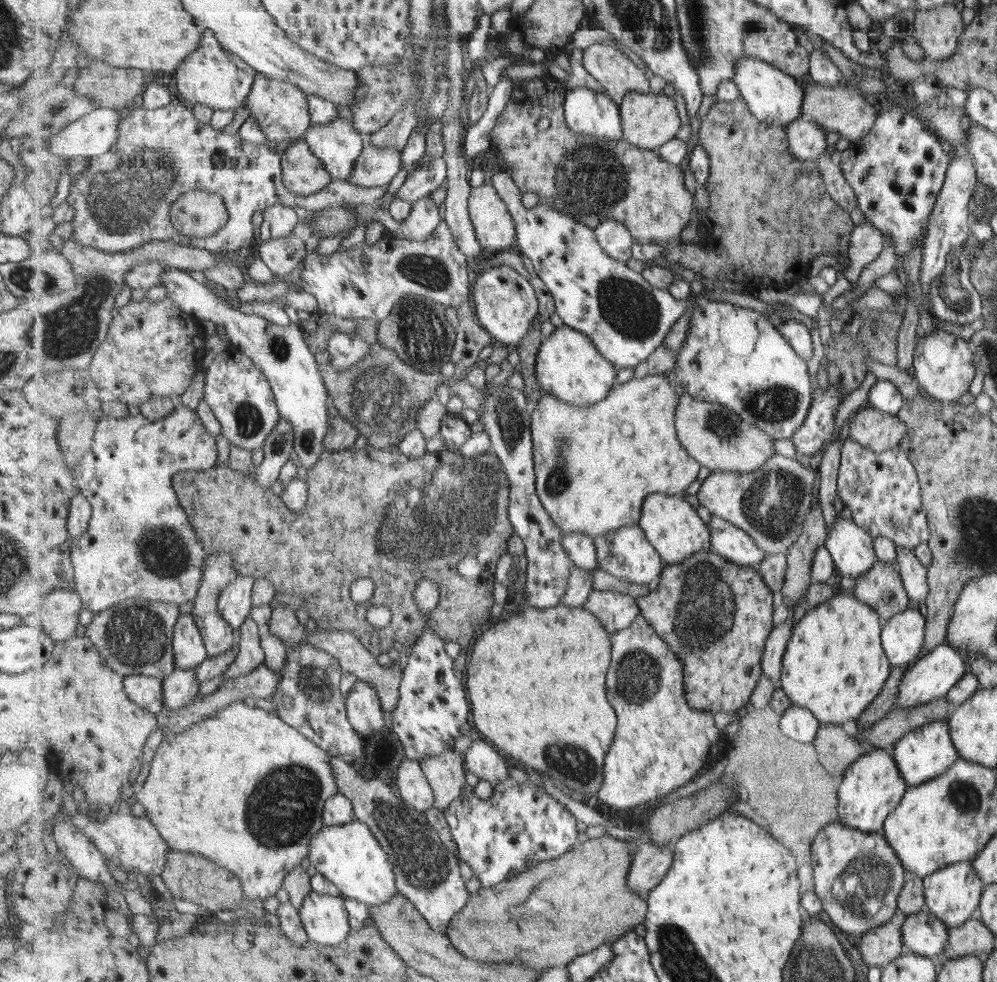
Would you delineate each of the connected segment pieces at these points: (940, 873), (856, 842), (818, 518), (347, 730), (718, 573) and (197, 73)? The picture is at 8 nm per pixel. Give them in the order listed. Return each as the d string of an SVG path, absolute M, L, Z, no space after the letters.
M956 862L945 865L922 879L924 909L934 914L947 927L953 928L964 924L971 912L980 904L981 879L977 878L976 870L971 862Z
M836 821L825 826L811 846L816 894L832 922L845 933L849 909L857 919L876 919L877 902L881 904L882 921L895 912L895 898L899 896L908 875L889 848L881 832L869 833L843 826Z
M818 499L818 505L806 516L804 530L800 540L788 550L788 569L786 581L781 590L783 602L787 608L793 608L814 582L812 578L813 561L819 547L826 544L829 536L829 524Z
M310 644L288 649L285 666L279 673L278 686L281 696L273 696L277 704L278 715L309 740L318 744L333 757L353 756L355 760L363 758L363 740L365 738L353 728L348 717L346 698L341 683L342 675L339 659Z
M712 549L695 553L691 557L686 558L682 563L677 563L676 565L666 564L665 571L661 573L659 581L650 592L647 595L637 598L642 615L653 625L657 634L660 634L661 638L665 639L665 642L673 646L673 650L677 650L677 654L681 654L681 660L683 660L685 666L687 666L686 696L689 704L694 709L708 710L711 712L717 712L721 709L733 713L735 710L743 708L747 702L750 702L750 698L763 675L762 658L765 654L766 642L768 641L769 635L776 627L775 622L773 622L773 610L775 610L773 591L774 590L765 582L764 576L760 573L758 567L743 566L734 563L732 560L725 558Z
M203 29L200 47L192 52L175 72L179 94L192 104L203 104L215 110L233 110L245 103L253 88L258 70L228 51L218 41L215 31Z

